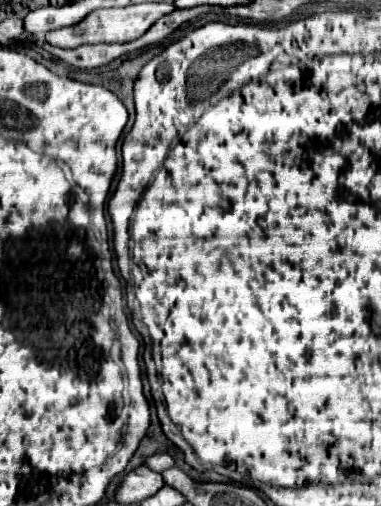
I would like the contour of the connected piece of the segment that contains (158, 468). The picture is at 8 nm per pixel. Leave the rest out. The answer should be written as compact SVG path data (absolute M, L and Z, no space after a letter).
M154 454L148 458L148 468L152 468L154 472L162 472L176 466L176 460L170 454Z

